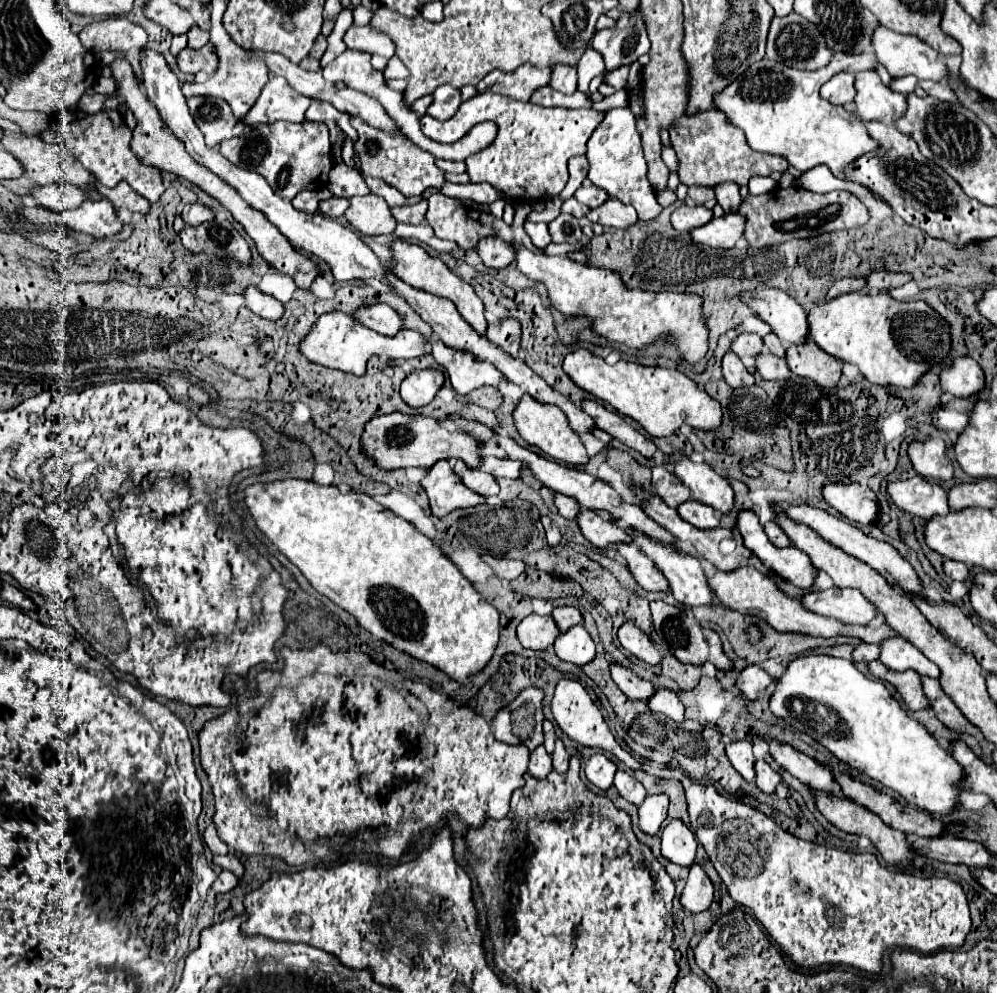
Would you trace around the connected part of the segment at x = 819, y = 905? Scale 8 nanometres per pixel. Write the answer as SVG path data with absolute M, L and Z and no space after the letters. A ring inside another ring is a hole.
M684 775L680 783L688 799L690 827L726 883L730 897L754 911L754 917L764 925L772 941L776 941L796 965L816 967L840 963L878 973L884 949L906 947L932 953L942 947L962 947L970 933L970 911L960 883L946 877L922 877L890 869L880 865L870 853L846 853L798 839L782 831L762 811L720 795L712 785L694 783Z

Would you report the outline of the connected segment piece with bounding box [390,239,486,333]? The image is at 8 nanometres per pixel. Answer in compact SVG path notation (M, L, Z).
M396 239L396 241L390 243L390 253L392 253L390 271L392 271L396 277L400 277L402 281L410 283L412 287L418 287L418 289L424 289L424 291L428 291L428 293L432 293L432 295L450 299L450 301L458 307L460 315L462 315L478 333L486 333L486 319L484 319L482 299L474 293L472 285L466 283L462 277L454 275L442 259L430 257L420 245L408 243L408 241L402 241L402 239Z

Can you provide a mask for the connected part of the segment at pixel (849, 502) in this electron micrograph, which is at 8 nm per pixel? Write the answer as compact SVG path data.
M830 483L822 489L822 497L828 505L840 511L846 519L860 525L870 525L878 517L876 495L868 485L860 483Z

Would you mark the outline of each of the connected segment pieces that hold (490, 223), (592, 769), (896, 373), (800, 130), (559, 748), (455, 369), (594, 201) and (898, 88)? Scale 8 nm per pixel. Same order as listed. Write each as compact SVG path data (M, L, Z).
M434 193L434 195L428 197L426 219L428 219L428 223L434 229L434 233L436 233L438 239L454 241L462 249L476 249L476 243L480 239L484 239L484 237L500 237L506 243L520 243L520 245L526 245L530 251L540 251L540 249L536 249L532 245L528 233L524 231L526 217L530 213L532 213L532 205L530 203L518 203L512 225L506 225L502 219L496 219L490 213L482 213L482 211L476 211L476 209L466 209L466 205L458 205L458 199L454 199L454 197L446 197L442 193Z
M596 753L586 761L586 777L590 783L594 783L598 789L606 791L612 787L616 763L612 763L604 753Z
M854 291L830 301L818 301L808 311L808 329L810 337L822 351L846 363L858 365L860 373L870 383L890 387L912 387L932 365L944 365L950 351L950 325L930 305L926 305L924 301L896 301L888 293L864 295L860 291Z
M834 53L826 67L818 71L798 71L780 61L762 59L744 73L744 79L732 81L714 101L716 107L746 133L746 141L754 151L782 155L798 171L828 165L838 179L848 181L844 169L858 157L878 149L878 141L868 135L864 123L852 111L820 99L820 87L838 71L872 69L874 61L876 57L870 53Z
M556 739L556 749L554 749L554 753L552 753L552 759L554 759L554 771L558 771L558 773L566 773L566 771L568 771L570 755L566 753L564 743L562 743L560 739Z
M442 341L432 345L432 355L438 361L438 365L446 367L446 373L450 375L454 391L462 395L484 385L498 387L500 381L504 379L504 375L494 365L476 361L474 357L470 357L470 353L450 349Z
M580 187L578 191L576 191L576 199L578 201L582 201L582 203L586 203L590 209L596 209L596 207L600 207L604 201L608 201L610 199L610 195L606 193L606 191L602 191L602 189L598 189L598 187Z
M902 77L902 79L892 79L890 81L890 85L888 85L890 89L894 89L896 93L902 93L902 95L910 95L912 91L914 91L914 87L916 87L916 79L914 77Z

